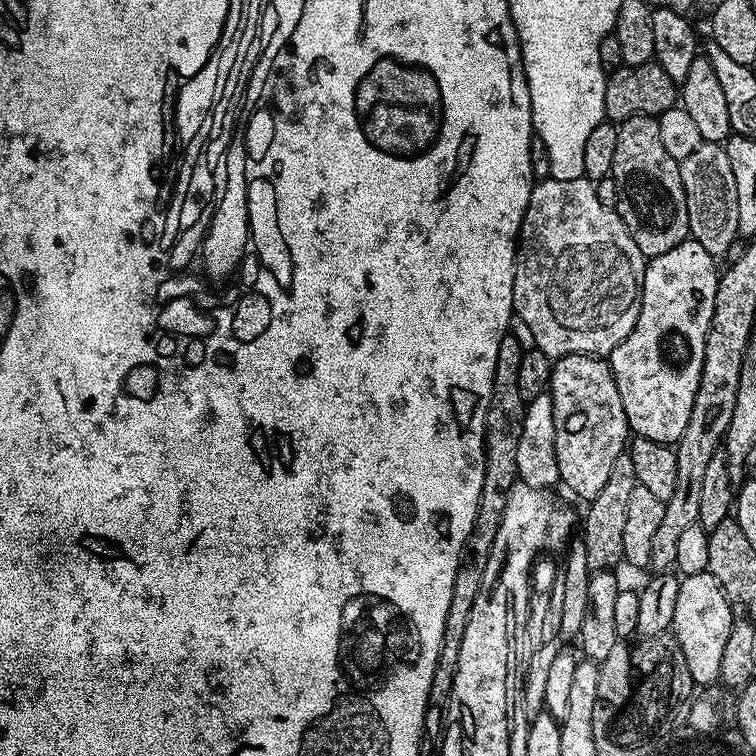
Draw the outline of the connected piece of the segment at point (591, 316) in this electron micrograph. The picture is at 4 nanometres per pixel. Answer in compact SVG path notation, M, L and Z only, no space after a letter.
M551 178L540 183L533 183L530 202L526 206L526 214L522 218L520 235L516 246L516 269L514 270L514 286L512 287L512 310L515 316L522 318L530 326L534 334L534 342L542 354L559 358L570 354L582 354L583 356L607 357L619 344L627 338L630 330L634 330L636 319L640 313L640 299L644 289L644 269L646 257L642 250L634 242L634 238L628 232L628 227L622 222L615 208L607 208L598 202L596 185L587 178L578 180L553 180Z

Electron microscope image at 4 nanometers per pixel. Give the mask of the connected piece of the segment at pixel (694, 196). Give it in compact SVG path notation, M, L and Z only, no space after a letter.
M707 142L700 144L690 158L680 161L680 173L691 239L700 243L713 258L720 258L738 240L738 194L727 147Z

